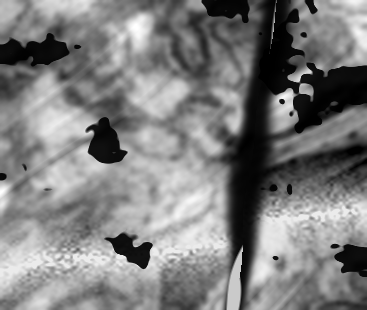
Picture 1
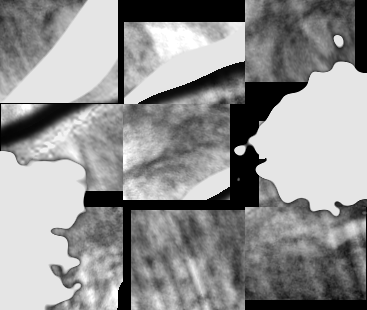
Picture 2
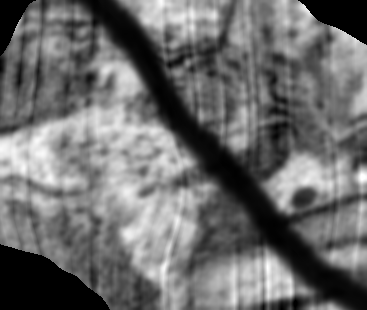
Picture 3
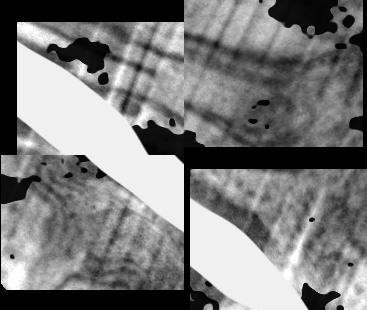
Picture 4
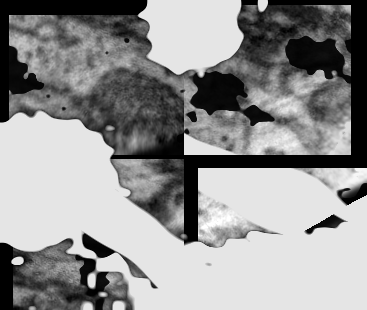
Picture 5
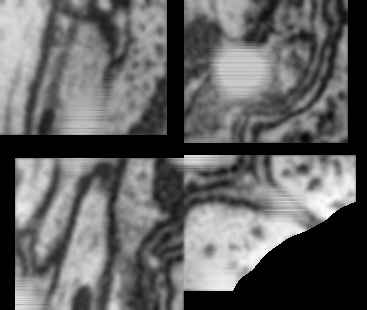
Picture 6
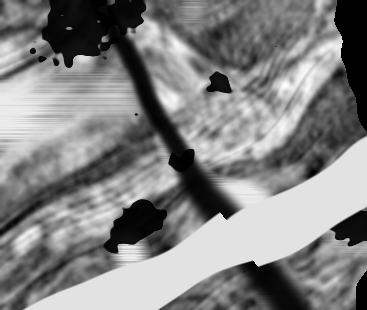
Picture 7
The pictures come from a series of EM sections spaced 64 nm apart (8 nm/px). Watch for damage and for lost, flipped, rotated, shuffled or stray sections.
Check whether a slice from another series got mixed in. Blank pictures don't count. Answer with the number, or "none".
none

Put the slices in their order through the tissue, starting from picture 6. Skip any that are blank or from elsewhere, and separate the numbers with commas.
6, 4, 3, 7, 2, 5, 1

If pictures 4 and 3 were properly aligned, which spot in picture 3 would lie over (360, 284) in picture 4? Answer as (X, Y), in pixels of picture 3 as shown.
(24, 160)

